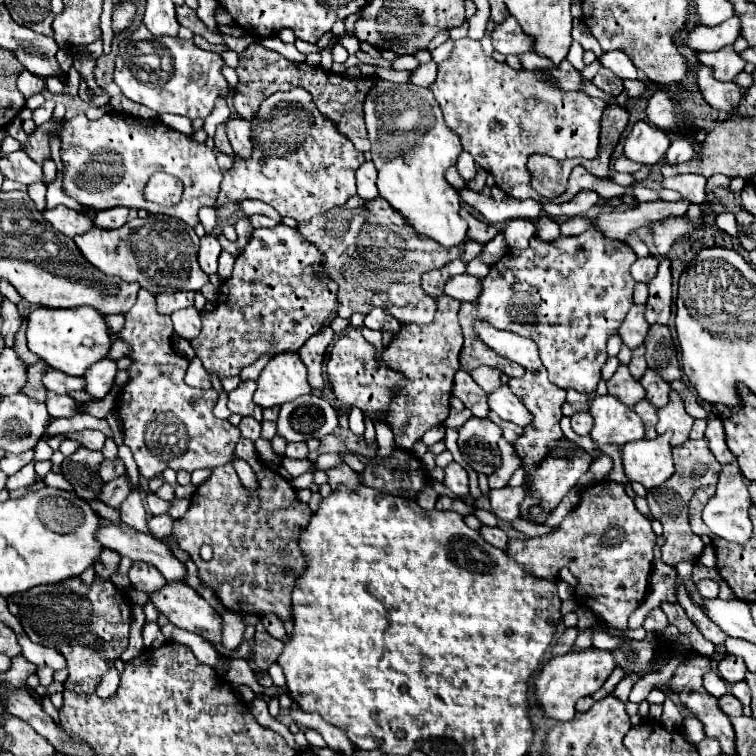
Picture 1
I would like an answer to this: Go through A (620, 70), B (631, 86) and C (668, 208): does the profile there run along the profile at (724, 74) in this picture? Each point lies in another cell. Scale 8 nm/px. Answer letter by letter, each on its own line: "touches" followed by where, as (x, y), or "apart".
A: apart
B: apart
C: apart

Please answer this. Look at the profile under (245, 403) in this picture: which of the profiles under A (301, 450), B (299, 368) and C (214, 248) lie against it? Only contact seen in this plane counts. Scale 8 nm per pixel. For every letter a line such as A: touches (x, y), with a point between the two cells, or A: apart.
A: apart
B: touches (253, 397)
C: apart

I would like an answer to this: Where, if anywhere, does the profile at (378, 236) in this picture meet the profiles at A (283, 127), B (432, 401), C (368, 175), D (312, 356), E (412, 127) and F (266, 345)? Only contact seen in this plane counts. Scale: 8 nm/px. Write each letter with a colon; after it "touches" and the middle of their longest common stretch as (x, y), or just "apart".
A: touches (328, 210)
B: touches (424, 323)
C: touches (366, 199)
D: apart
E: touches (414, 228)
F: touches (323, 264)

